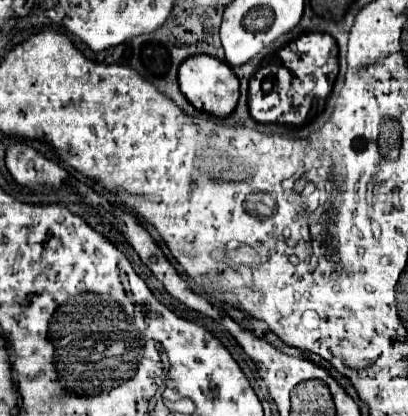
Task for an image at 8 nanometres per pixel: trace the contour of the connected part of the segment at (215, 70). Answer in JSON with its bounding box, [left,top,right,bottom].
[179,55,239,119]

